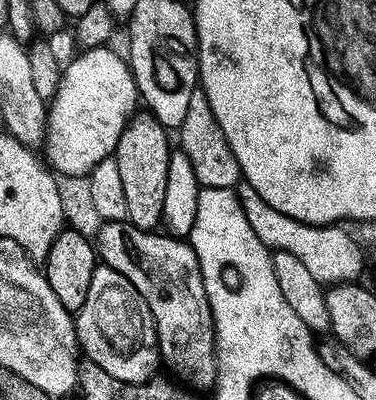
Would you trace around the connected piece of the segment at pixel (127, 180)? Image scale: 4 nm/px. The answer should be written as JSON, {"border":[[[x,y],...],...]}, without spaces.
{"border":[[[138,113],[127,123],[112,158],[120,169],[124,202],[128,204],[126,219],[142,231],[155,230],[162,223],[164,188],[168,186],[168,161],[172,154],[167,128],[149,113]]]}

